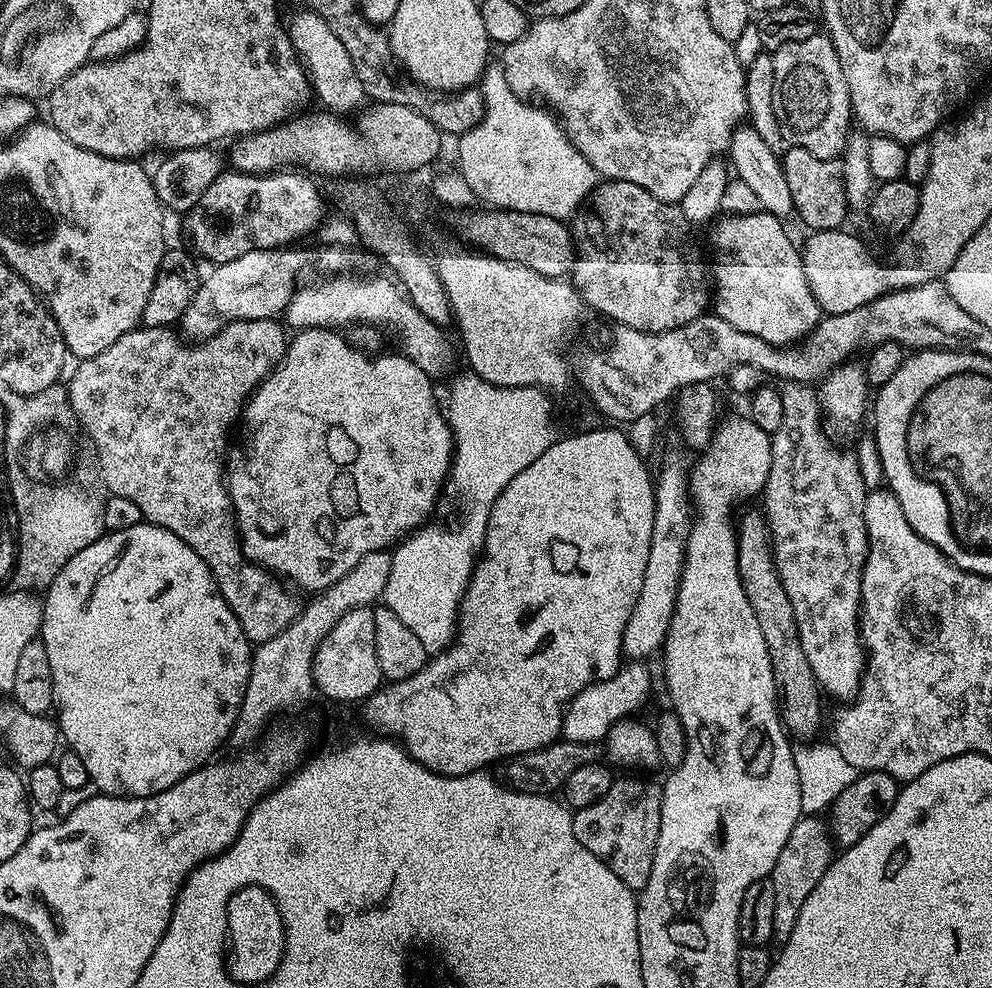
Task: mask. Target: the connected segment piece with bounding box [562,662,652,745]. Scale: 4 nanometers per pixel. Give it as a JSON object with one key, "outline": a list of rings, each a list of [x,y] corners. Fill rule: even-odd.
{"outline":[[[644,662],[625,663],[615,676],[597,679],[582,689],[564,709],[563,739],[599,745],[617,721],[639,713],[636,711],[647,702],[652,692],[652,676],[646,665]]]}

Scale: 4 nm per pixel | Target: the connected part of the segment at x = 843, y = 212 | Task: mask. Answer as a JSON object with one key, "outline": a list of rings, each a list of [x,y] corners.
{"outline":[[[789,147],[787,151],[788,153],[783,153],[782,165],[786,186],[790,186],[790,198],[792,199],[792,211],[795,219],[800,219],[808,227],[808,230],[830,232],[839,229],[843,225],[840,223],[850,215],[846,190],[844,189],[843,163],[839,159],[823,160],[810,154],[810,150],[802,150],[801,148]]]}

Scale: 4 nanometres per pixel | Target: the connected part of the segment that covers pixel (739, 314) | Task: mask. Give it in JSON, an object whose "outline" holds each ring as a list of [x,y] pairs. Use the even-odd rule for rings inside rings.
{"outline":[[[755,211],[748,212],[745,216],[721,215],[711,225],[713,228],[710,272],[711,275],[712,272],[716,275],[714,312],[726,322],[730,322],[730,326],[738,326],[738,330],[746,330],[746,334],[754,334],[754,338],[762,338],[777,346],[792,346],[816,329],[822,319],[822,313],[806,282],[801,253],[797,245],[795,248],[791,238],[784,233],[784,228],[780,225],[783,223],[768,212]]]}

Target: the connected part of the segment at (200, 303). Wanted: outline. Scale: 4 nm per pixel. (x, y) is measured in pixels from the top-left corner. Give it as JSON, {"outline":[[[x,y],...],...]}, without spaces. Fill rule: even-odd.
{"outline":[[[257,250],[215,265],[211,269],[213,272],[201,279],[190,306],[180,317],[179,331],[189,341],[199,342],[207,340],[230,322],[279,317],[292,301],[292,293],[298,287],[296,275],[304,264],[298,253],[288,251],[292,250]]]}

